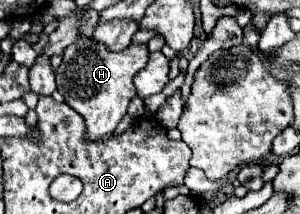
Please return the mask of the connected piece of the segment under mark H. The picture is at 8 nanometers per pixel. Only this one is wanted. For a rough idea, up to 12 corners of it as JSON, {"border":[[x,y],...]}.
{"border":[[78,38],[56,70],[58,92],[110,138],[136,96],[146,46],[110,52]]}

